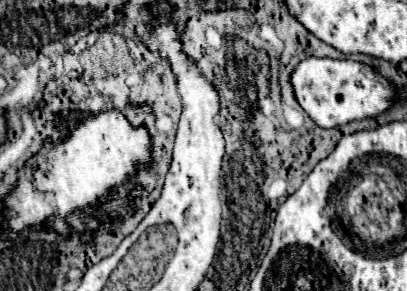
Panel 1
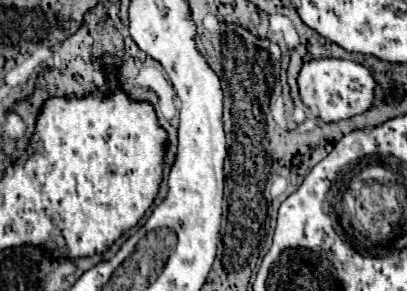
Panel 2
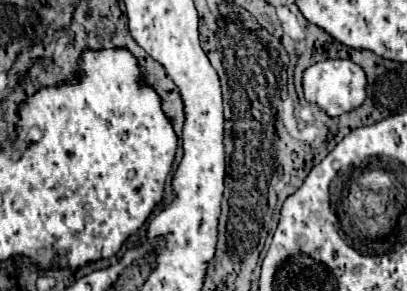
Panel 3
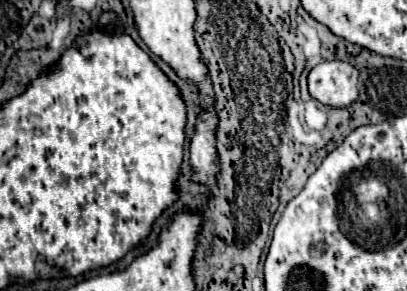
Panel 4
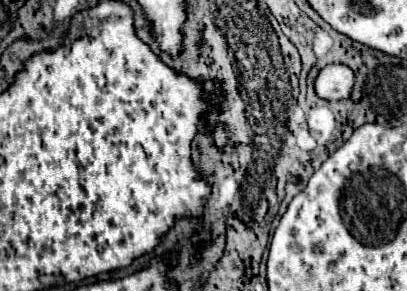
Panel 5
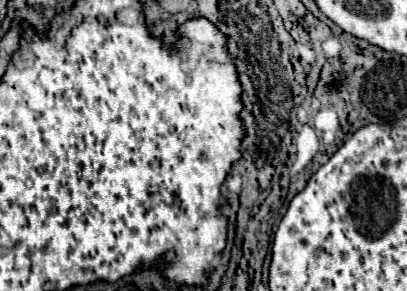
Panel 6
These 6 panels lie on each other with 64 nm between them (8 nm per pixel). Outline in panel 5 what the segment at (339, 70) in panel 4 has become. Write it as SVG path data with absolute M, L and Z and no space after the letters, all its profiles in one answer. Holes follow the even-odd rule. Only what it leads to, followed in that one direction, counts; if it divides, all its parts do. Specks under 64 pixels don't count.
M330 64L320 70L314 86L320 98L326 100L348 98L354 86L354 72L344 64Z

